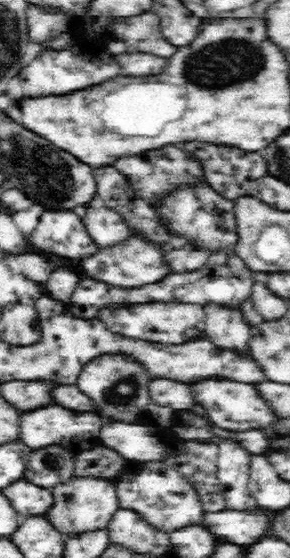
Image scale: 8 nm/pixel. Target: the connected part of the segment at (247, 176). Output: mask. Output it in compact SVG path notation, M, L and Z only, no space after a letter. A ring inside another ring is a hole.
M183 142L183 148L187 152L193 152L193 156L197 156L197 160L201 160L205 176L207 176L206 182L211 184L217 195L234 202L239 196L255 197L259 194L257 180L267 174L267 164L261 154L245 152L235 146L219 146L219 144L209 144L209 142ZM197 150L205 150L207 154L195 154Z

